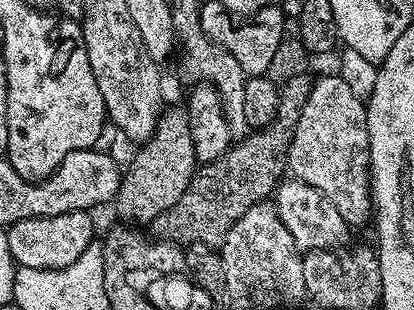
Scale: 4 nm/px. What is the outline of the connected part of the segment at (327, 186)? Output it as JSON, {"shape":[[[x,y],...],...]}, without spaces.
{"shape":[[[336,73],[329,74],[326,78],[316,79],[295,126],[287,163],[296,181],[306,182],[308,186],[319,191],[337,209],[337,214],[343,216],[343,220],[353,228],[363,225],[368,218],[370,221],[374,213],[365,107],[366,103],[359,96],[355,96],[355,92],[351,92],[351,84],[347,84],[347,80],[343,80]]]}

